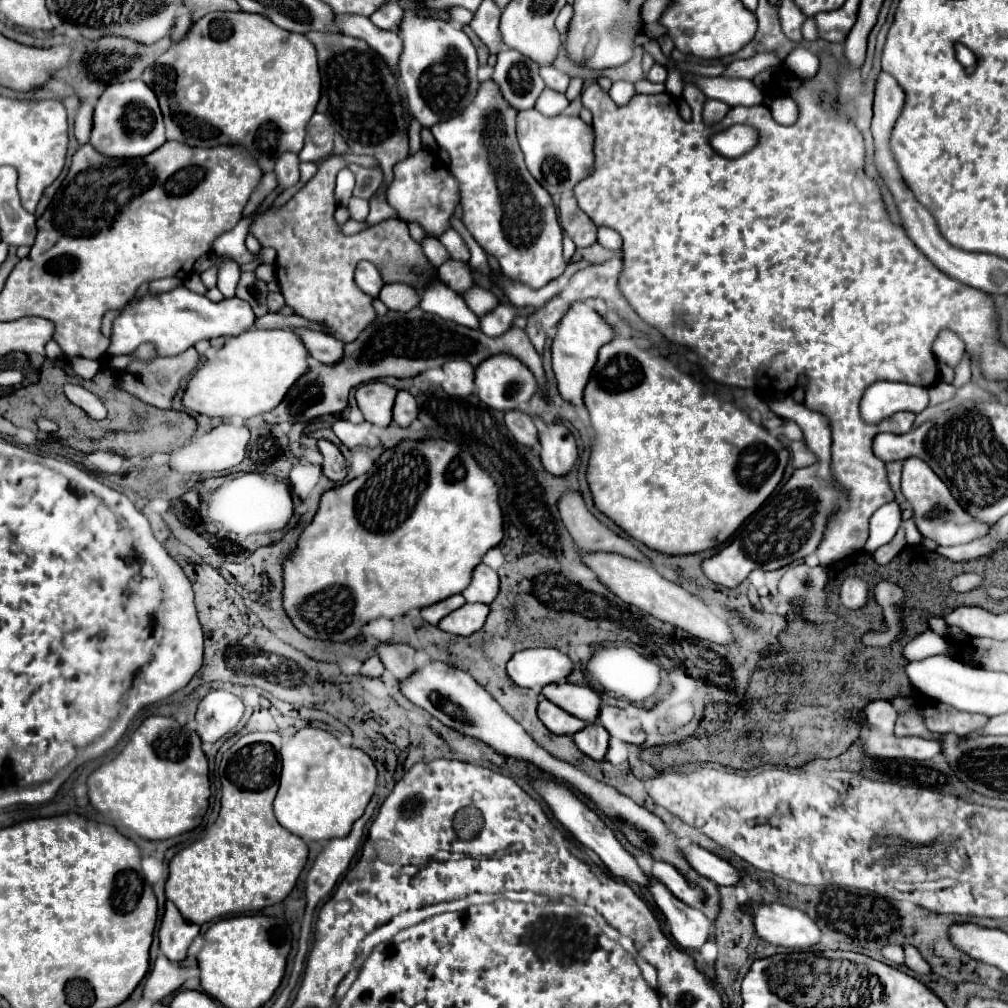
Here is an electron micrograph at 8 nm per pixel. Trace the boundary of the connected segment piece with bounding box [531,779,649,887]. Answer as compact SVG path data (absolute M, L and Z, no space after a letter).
M537 779L537 781L533 781L531 785L533 785L533 789L545 799L545 803L549 805L551 813L555 815L555 819L557 819L563 827L567 827L567 831L569 831L579 843L583 843L585 847L593 849L615 877L625 879L625 881L631 879L633 883L637 883L637 885L641 885L641 887L647 887L647 885L649 885L649 877L647 877L647 873L637 865L635 857L617 841L617 837L613 835L613 831L599 819L599 815L597 815L595 811L591 811L585 803L581 803L581 801L573 795L571 789L567 789L565 785L559 785L559 783L553 781L553 779L549 779L549 781Z

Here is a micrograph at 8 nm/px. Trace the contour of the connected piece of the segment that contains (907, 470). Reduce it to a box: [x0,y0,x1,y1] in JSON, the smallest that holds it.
[901,457,989,547]

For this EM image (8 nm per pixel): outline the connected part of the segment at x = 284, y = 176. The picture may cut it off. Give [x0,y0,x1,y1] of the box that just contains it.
[275,153,301,189]

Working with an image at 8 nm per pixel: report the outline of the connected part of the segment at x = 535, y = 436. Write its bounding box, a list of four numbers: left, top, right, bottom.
[505,411,539,449]

